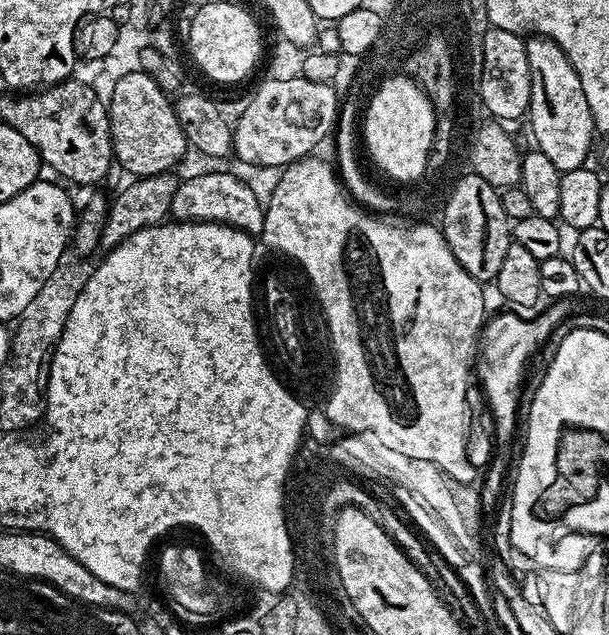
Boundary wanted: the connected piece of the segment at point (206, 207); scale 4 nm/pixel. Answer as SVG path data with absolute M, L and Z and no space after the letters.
M198 172L195 176L179 179L176 195L172 197L170 216L178 222L227 224L241 232L261 233L266 210L263 201L238 176L230 172Z

